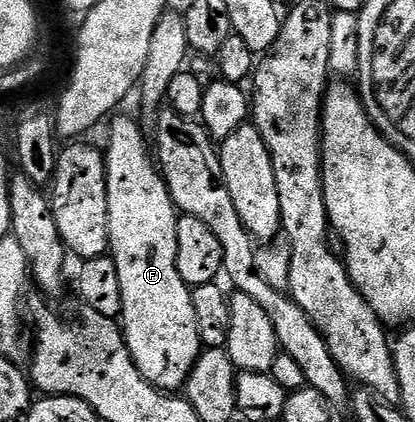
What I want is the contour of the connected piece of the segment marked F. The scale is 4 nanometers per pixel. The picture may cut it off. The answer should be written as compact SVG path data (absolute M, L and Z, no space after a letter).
M118 115L110 120L105 158L109 193L109 254L117 265L117 274L121 276L121 330L127 340L131 360L148 383L161 391L175 393L186 384L201 350L191 288L181 273L177 273L177 225L180 216L160 168L153 162L152 152L151 155L147 152L142 131L129 116Z

